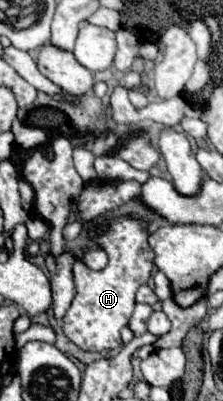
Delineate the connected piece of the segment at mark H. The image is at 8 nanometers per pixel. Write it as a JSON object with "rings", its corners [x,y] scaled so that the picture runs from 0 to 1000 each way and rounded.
{"rings":[[[502,546],[475,581],[413,586],[439,611],[484,631],[484,666],[457,676],[413,676],[377,656],[332,661],[332,706],[341,741],[314,756],[314,771],[287,786],[287,830],[359,870],[386,875],[493,875],[547,860],[538,825],[574,810],[601,776],[601,736],[628,711],[646,711],[682,681],[691,651],[673,646],[664,576],[655,556],[619,546]]]}

